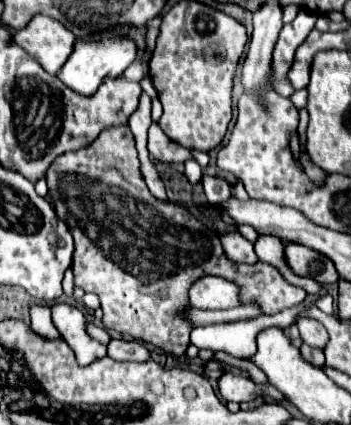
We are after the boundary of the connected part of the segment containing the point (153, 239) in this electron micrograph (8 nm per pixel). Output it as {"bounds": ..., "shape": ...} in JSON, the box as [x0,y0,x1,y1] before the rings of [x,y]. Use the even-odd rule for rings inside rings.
{"bounds":[46,127,306,355],"shape":[[[128,127],[104,129],[104,133],[100,133],[88,147],[56,157],[46,171],[46,181],[50,187],[48,197],[52,199],[56,215],[68,225],[74,237],[74,245],[76,245],[74,263],[72,263],[74,283],[84,291],[96,293],[100,297],[100,305],[104,311],[102,323],[106,329],[118,331],[122,335],[130,335],[144,343],[152,343],[154,347],[166,353],[182,355],[190,343],[188,337],[192,325],[182,317],[178,317],[178,313],[190,307],[188,285],[192,285],[196,277],[202,277],[202,273],[220,273],[220,277],[228,277],[230,281],[236,281],[240,285],[242,291],[240,297],[244,297],[244,303],[250,301],[260,303],[266,315],[274,315],[286,307],[292,307],[306,297],[306,291],[302,287],[288,283],[272,265],[266,265],[262,261],[258,261],[256,265],[230,263],[224,257],[220,239],[214,235],[214,231],[208,231],[208,235],[204,235],[202,233],[204,225],[194,217],[190,217],[180,205],[174,205],[172,201],[166,203],[156,201],[150,195],[148,187],[144,187],[138,151],[134,147],[134,135]],[[140,223],[148,223],[148,229],[136,229],[136,225]]]}

